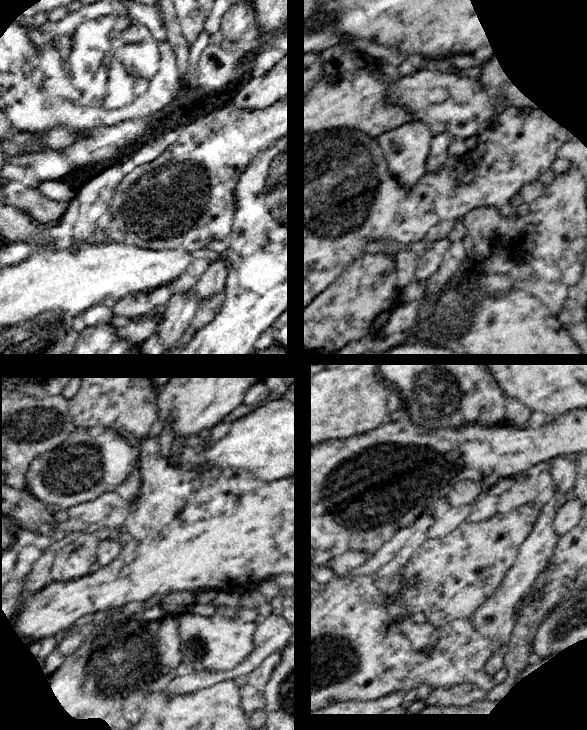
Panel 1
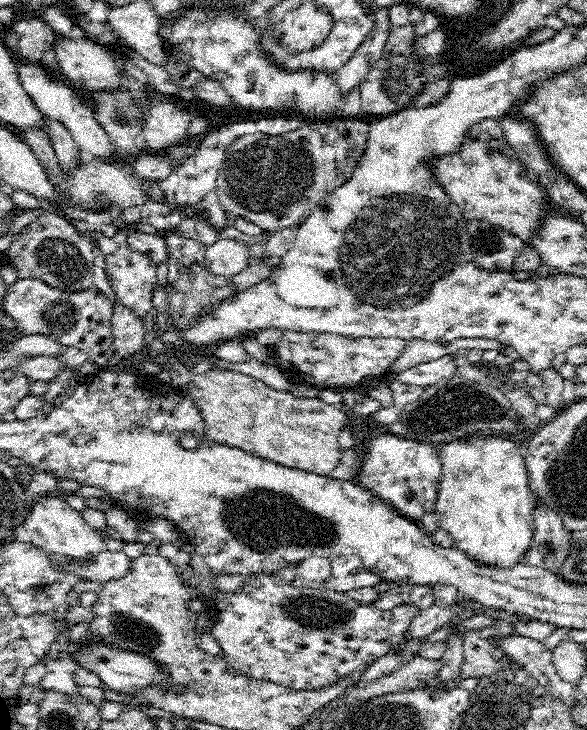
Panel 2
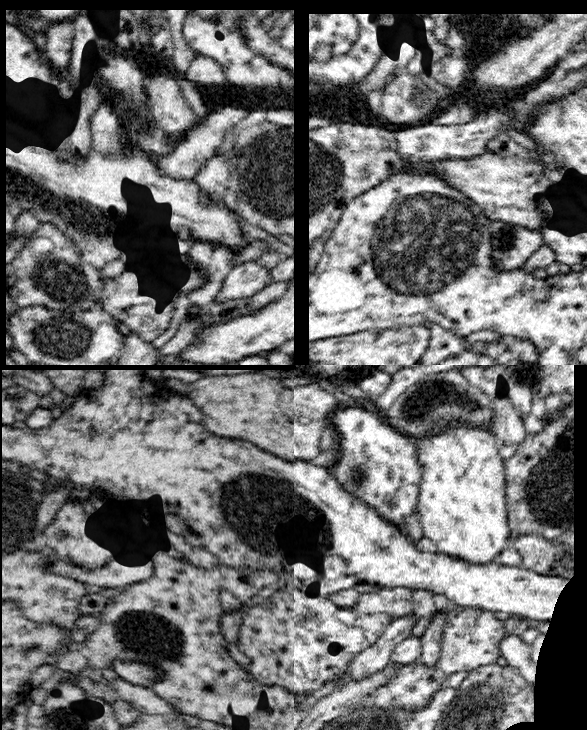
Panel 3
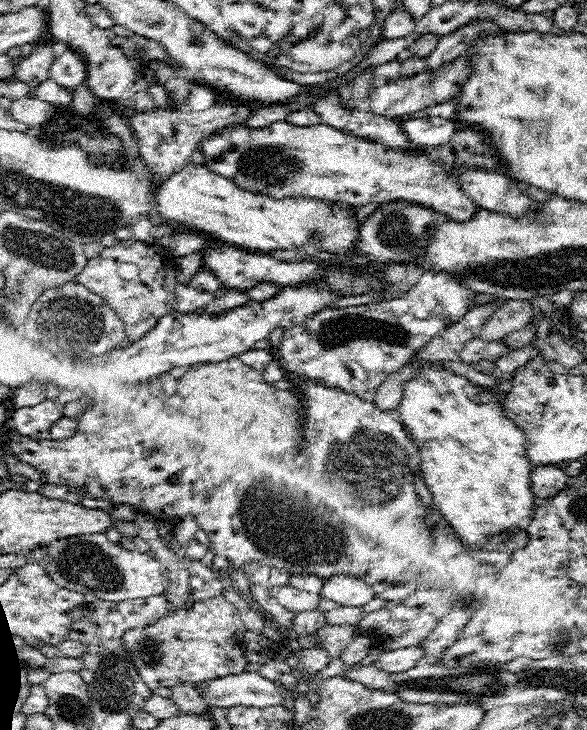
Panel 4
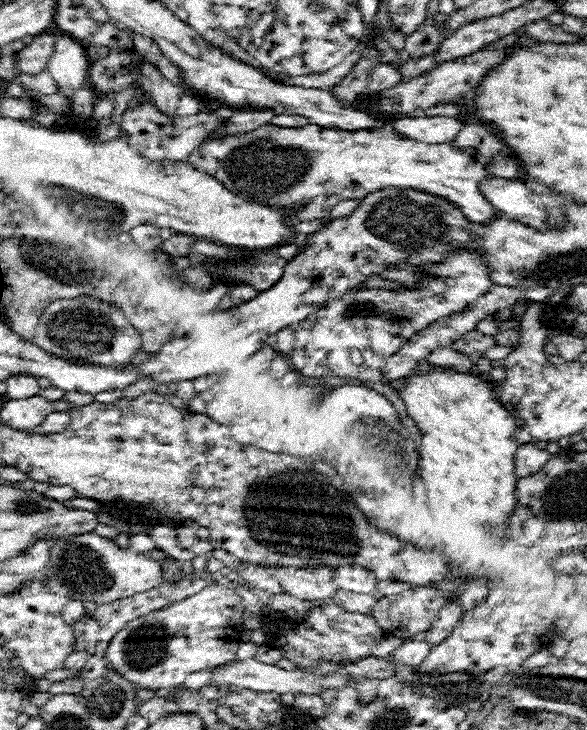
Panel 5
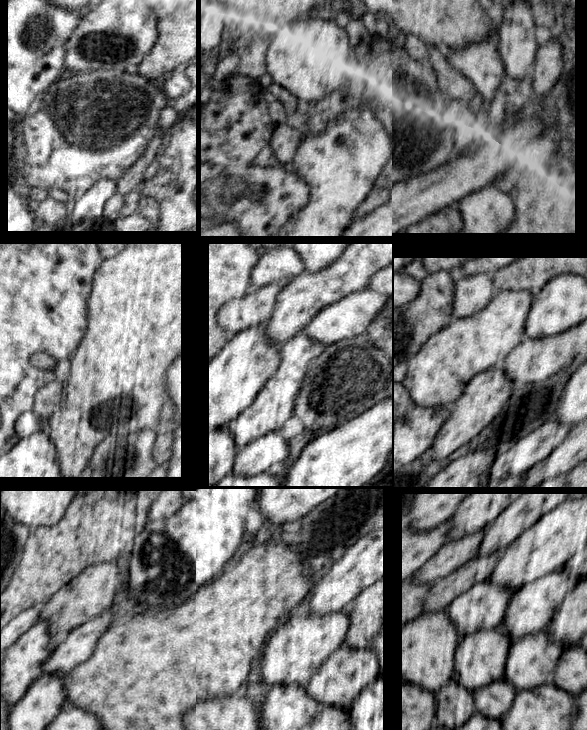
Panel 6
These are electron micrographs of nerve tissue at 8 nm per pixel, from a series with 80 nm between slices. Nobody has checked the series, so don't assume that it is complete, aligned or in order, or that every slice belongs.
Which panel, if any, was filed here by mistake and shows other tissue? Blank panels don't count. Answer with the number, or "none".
6

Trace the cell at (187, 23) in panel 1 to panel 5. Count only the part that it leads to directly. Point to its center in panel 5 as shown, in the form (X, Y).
(408, 7)

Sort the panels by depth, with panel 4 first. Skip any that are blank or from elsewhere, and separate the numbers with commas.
4, 5, 1, 3, 2

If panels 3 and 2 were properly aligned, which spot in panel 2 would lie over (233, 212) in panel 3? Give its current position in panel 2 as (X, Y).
(215, 202)

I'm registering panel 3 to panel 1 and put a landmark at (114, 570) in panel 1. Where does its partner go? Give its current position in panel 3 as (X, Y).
(38, 436)

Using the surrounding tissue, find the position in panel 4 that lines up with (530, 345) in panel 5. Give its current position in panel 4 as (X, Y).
(529, 353)

